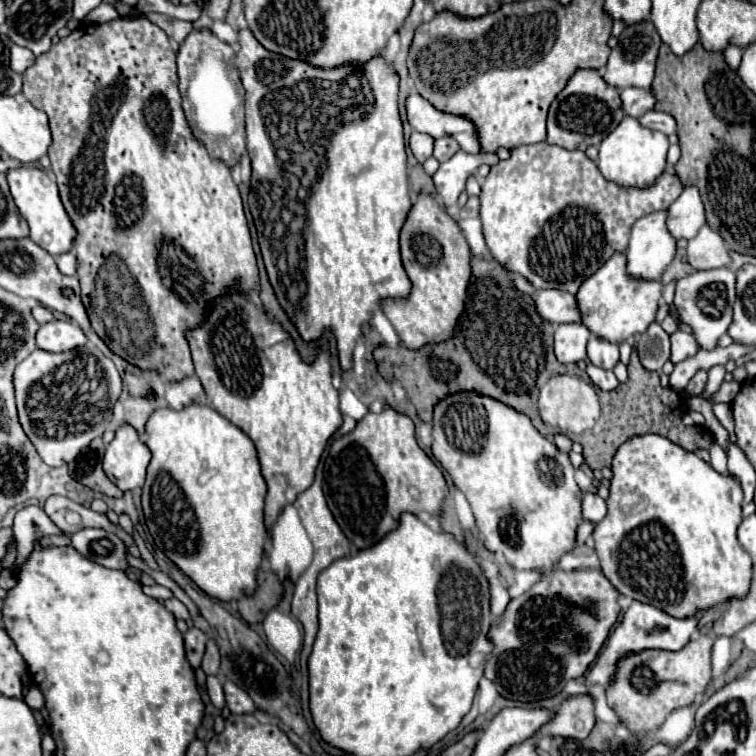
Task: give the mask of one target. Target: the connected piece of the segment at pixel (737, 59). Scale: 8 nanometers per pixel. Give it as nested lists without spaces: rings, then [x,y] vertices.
[[[727,47],[723,51],[723,57],[725,57],[725,63],[735,71],[739,67],[739,63],[741,63],[741,49],[739,47]]]

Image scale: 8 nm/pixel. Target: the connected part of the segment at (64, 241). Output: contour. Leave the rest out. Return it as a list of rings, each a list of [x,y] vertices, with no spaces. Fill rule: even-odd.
[[[21,165],[17,169],[7,169],[5,171],[11,195],[15,199],[15,205],[21,213],[21,217],[27,221],[29,229],[31,229],[31,239],[43,247],[47,253],[51,253],[53,257],[65,253],[71,249],[71,241],[73,241],[73,223],[67,217],[61,199],[59,199],[59,191],[57,191],[57,183],[55,177],[51,173],[45,173],[43,169],[31,167],[31,165]]]

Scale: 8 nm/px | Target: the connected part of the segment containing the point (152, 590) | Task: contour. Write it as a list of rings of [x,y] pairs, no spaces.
[[[155,584],[153,586],[142,585],[143,592],[158,600],[166,600],[173,597],[173,593],[168,588]]]

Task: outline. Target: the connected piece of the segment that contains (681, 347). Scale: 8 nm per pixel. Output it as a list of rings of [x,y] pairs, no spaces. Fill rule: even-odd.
[[[677,331],[671,335],[671,363],[679,363],[686,358],[695,355],[699,351],[699,345],[695,341],[695,337],[691,333],[685,333],[685,331]]]

